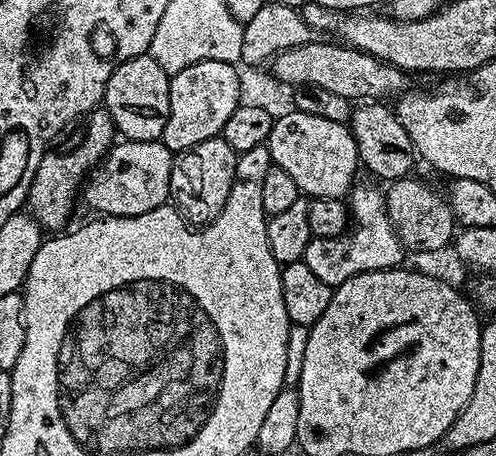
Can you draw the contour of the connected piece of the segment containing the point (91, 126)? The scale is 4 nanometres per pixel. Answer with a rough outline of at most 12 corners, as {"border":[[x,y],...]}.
{"border":[[106,110],[89,112],[78,147],[46,150],[27,211],[46,232],[72,217],[89,172],[115,142]]}

